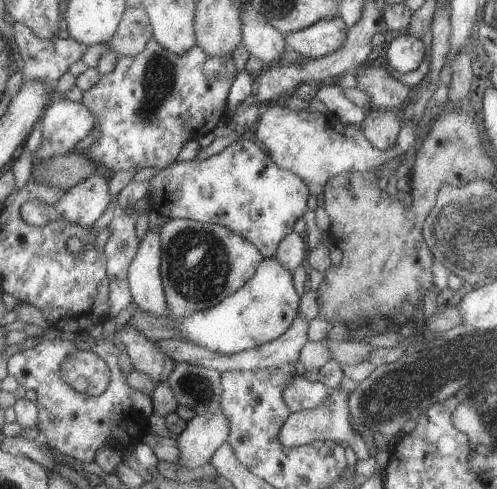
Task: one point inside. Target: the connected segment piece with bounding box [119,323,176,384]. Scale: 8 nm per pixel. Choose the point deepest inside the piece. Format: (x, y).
(146, 356)

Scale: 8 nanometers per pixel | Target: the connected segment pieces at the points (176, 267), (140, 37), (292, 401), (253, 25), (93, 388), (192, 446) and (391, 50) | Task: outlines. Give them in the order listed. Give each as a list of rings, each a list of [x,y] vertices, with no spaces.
[[[170,219],[159,232],[161,279],[168,310],[176,317],[187,317],[216,306],[242,288],[264,259],[257,246],[220,225],[192,219]]]
[[[142,6],[127,7],[118,32],[108,43],[117,55],[131,57],[140,54],[152,37],[153,28],[146,9]]]
[[[297,373],[291,376],[291,381],[283,388],[283,399],[291,413],[317,407],[330,395],[332,390],[322,383],[311,382]]]
[[[252,2],[244,4],[244,8],[241,8],[241,11],[239,11],[242,33],[241,44],[247,48],[249,54],[260,58],[265,67],[272,66],[272,61],[278,60],[283,55],[284,49],[288,47],[286,41],[282,37],[282,33],[277,28],[274,28],[274,26],[253,7]]]
[[[87,350],[72,352],[62,364],[62,374],[74,390],[92,397],[102,395],[111,382],[111,369],[107,361],[98,353]]]
[[[224,412],[193,416],[176,439],[181,450],[180,464],[192,470],[211,462],[212,455],[227,442],[230,429]]]
[[[402,32],[391,37],[388,50],[386,50],[386,58],[392,68],[408,73],[420,66],[426,51],[427,44],[424,40]]]

